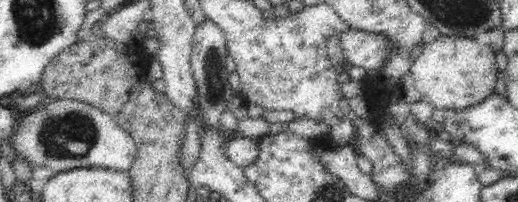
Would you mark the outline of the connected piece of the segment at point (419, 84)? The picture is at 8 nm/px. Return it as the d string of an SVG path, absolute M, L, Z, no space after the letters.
M439 35L425 44L422 53L412 62L415 88L422 98L436 109L462 110L480 103L495 92L500 70L496 66L496 51L473 38Z

